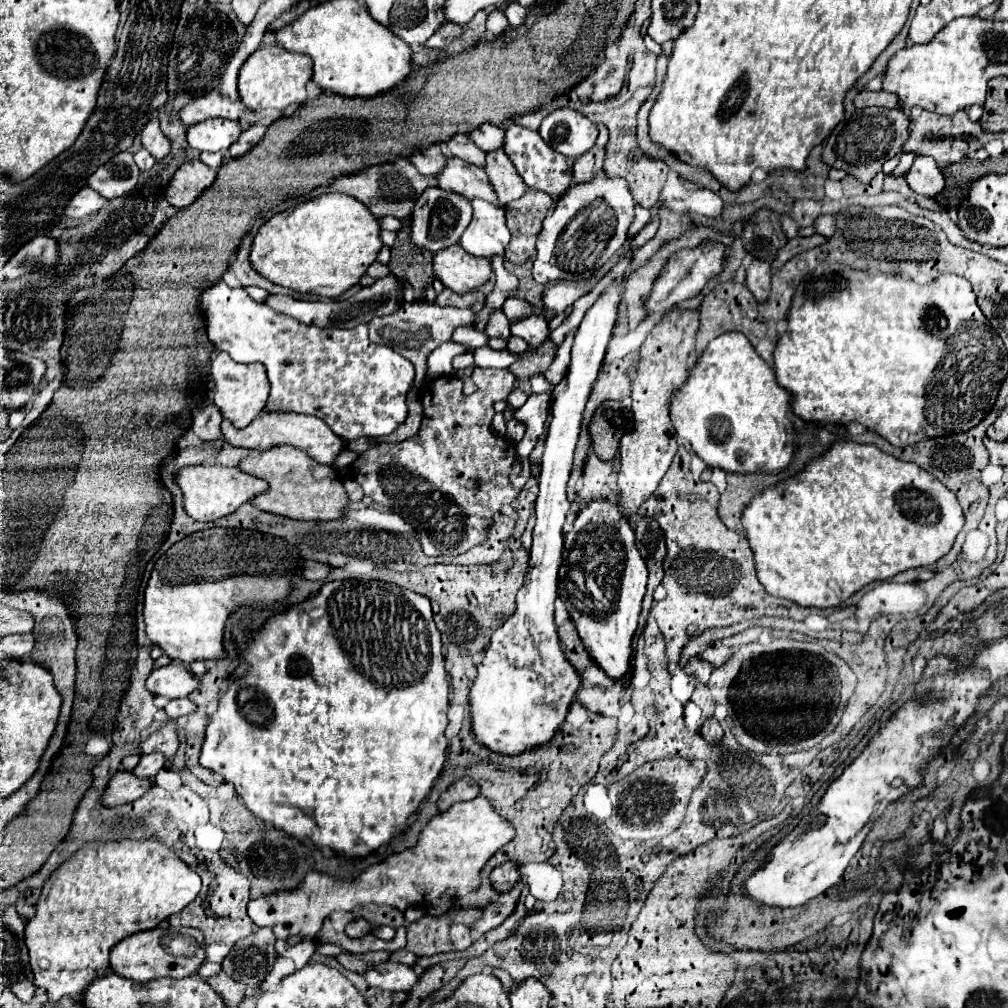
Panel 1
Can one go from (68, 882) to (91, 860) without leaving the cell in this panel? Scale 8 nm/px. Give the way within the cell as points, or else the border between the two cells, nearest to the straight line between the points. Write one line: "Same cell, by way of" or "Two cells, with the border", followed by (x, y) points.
Same cell, by way of (79, 873)

